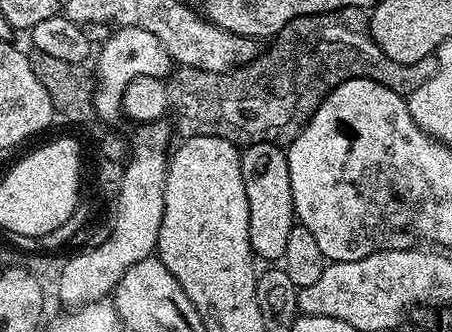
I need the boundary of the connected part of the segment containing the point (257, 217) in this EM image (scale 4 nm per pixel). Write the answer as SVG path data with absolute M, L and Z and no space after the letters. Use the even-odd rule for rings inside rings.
M250 143L240 152L242 165L242 181L246 185L246 201L250 205L250 245L253 256L257 260L276 259L283 260L286 253L286 240L290 238L290 229L296 219L294 197L290 189L290 165L283 146L275 143Z

